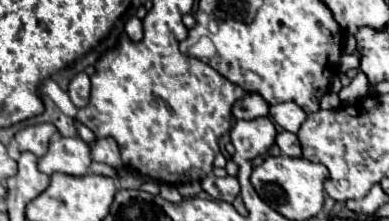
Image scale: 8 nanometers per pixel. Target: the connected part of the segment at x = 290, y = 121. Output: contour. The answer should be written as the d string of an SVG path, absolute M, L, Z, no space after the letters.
M282 102L282 104L274 104L270 106L270 118L284 130L288 132L298 132L302 122L306 120L306 112L294 104L294 102Z

